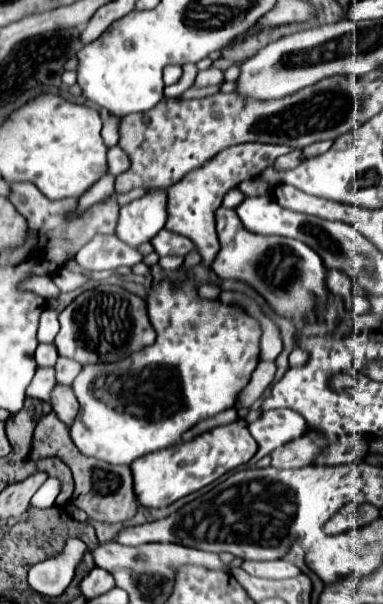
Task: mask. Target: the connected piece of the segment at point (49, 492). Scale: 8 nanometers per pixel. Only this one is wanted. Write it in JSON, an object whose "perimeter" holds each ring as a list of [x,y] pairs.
{"perimeter":[[[47,478],[43,482],[43,486],[35,492],[33,500],[31,500],[31,506],[35,508],[51,508],[55,506],[55,500],[61,492],[61,482],[57,478]]]}

